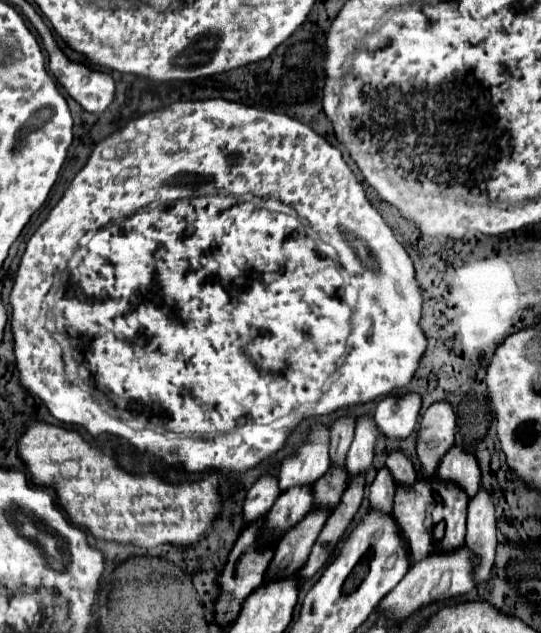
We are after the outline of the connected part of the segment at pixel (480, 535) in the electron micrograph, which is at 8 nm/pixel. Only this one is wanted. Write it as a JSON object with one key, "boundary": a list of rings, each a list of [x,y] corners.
{"boundary":[[[479,487],[477,495],[469,501],[467,537],[465,537],[465,543],[469,543],[469,547],[483,557],[477,567],[477,583],[483,583],[491,573],[495,559],[495,545],[497,545],[495,533],[497,533],[497,519],[495,519],[493,495],[485,487]]]}

